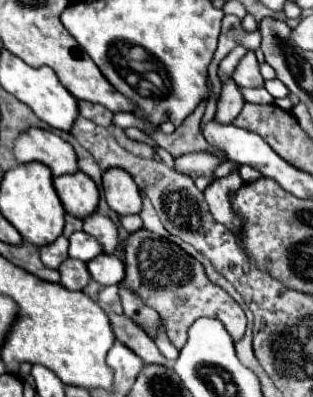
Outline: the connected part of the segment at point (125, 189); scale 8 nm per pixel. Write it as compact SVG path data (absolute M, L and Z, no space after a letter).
M107 169L103 173L103 193L107 205L121 215L141 211L139 187L123 169Z

